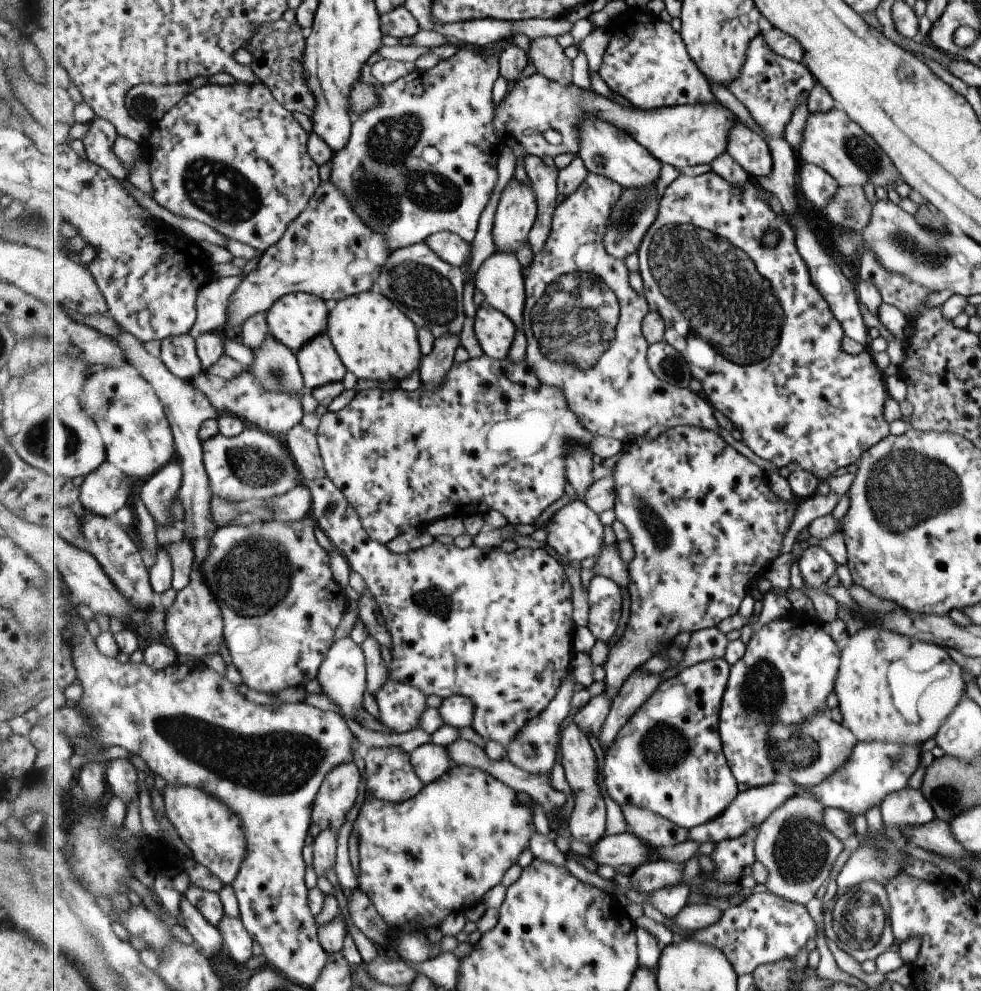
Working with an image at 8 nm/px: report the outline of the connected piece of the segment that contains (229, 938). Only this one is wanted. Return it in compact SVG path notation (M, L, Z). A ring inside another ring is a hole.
M225 916L218 928L231 959L244 963L247 958L253 957L253 938L248 934L241 918Z

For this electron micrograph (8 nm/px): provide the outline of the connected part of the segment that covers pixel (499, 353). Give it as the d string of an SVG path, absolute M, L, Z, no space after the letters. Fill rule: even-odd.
M486 302L478 308L475 331L484 354L498 360L510 356L519 332L510 317Z

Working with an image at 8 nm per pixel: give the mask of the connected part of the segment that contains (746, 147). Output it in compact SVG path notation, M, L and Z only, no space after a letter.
M738 118L738 124L731 132L730 136L730 148L728 149L728 152L741 164L741 166L743 166L743 168L745 168L745 171L750 177L761 180L763 177L771 176L775 167L771 150L769 149L767 142L755 132L755 130L750 130Z

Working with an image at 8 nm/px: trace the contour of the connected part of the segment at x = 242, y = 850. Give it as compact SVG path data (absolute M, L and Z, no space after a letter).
M166 783L165 816L196 861L211 870L225 885L233 885L248 856L248 841L241 818L221 799L200 787Z

